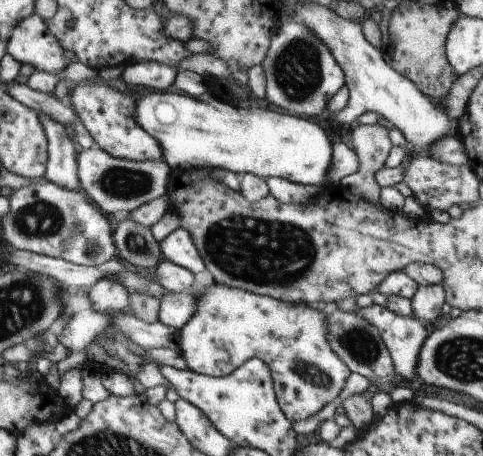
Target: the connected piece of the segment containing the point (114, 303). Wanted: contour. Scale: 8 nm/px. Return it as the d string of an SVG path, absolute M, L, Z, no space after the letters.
M101 279L91 288L87 288L87 300L93 311L109 313L109 311L123 310L128 305L128 295L121 283Z

